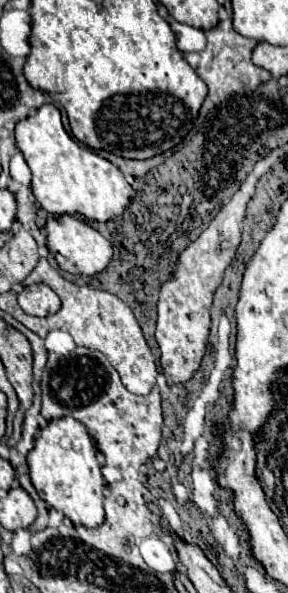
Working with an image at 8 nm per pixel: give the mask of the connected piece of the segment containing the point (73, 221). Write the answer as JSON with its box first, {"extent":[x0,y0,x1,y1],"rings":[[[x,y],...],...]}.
{"extent":[47,215,113,275],"rings":[[[61,215],[61,217],[49,217],[47,225],[47,249],[53,253],[55,261],[59,263],[61,269],[75,273],[75,275],[95,275],[103,271],[113,255],[111,243],[91,225],[85,221],[73,217],[73,215]]]}

